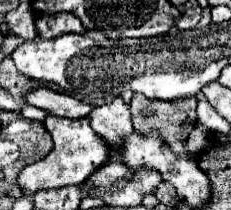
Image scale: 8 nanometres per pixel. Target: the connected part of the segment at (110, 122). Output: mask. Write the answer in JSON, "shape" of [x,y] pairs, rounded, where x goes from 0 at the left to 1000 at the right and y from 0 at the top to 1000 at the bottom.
{"shape":[[[528,457],[476,476],[450,505],[424,505],[390,533],[390,590],[424,648],[442,648],[485,705],[502,676],[545,657],[580,629],[563,505],[537,486]]]}

